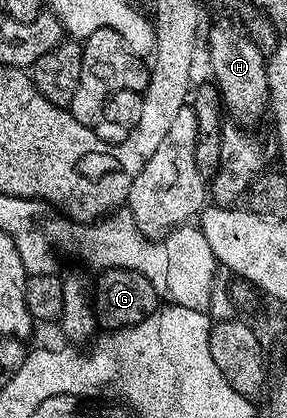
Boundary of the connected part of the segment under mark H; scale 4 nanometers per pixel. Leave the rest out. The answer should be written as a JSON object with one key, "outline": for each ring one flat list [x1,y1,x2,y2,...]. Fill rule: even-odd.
{"outline":[[227,17,218,18,207,37,209,63,214,75,222,106,228,113,237,117,245,125,257,122,268,112,269,86,267,85,266,56,251,41,248,32,234,20]]}

